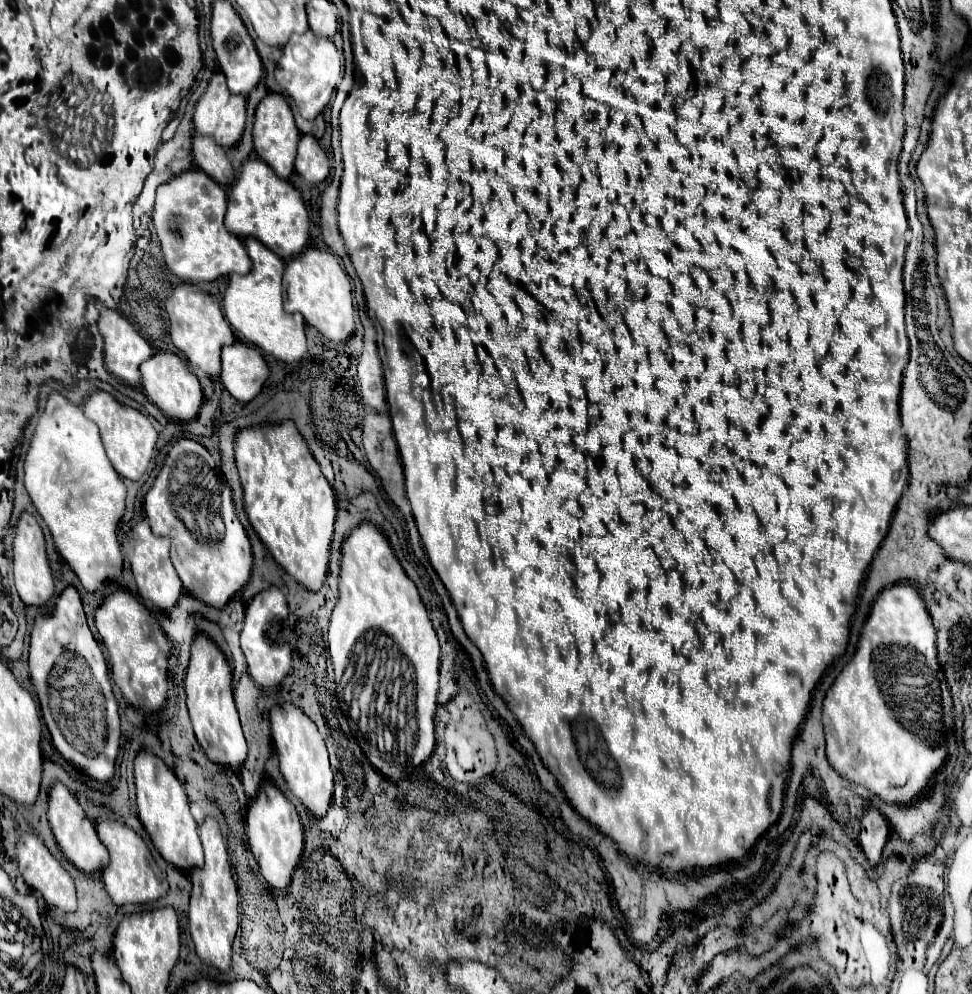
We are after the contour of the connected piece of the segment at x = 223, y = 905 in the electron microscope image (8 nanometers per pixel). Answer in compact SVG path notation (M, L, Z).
M205 819L199 825L201 843L205 849L205 865L193 867L189 871L189 881L193 885L191 889L191 901L189 901L189 931L191 939L195 943L197 955L215 965L221 971L229 971L231 965L231 945L235 939L235 933L239 929L239 899L237 899L237 885L231 875L229 867L229 855L227 855L227 841L223 839L221 827L215 819Z

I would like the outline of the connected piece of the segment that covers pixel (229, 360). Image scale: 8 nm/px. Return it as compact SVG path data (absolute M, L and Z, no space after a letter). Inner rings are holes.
M235 341L221 349L219 381L237 401L251 401L261 391L267 375L267 363L255 347Z

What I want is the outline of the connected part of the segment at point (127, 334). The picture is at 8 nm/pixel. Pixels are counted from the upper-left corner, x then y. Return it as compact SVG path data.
M115 309L101 311L99 333L105 341L107 369L125 383L137 385L141 379L139 365L153 355L151 345Z

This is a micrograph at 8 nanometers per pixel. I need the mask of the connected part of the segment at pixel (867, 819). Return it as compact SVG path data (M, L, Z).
M869 807L863 813L861 819L861 835L859 835L859 843L863 847L863 851L867 853L871 865L877 865L881 859L881 851L883 845L889 839L889 825L883 819L883 813L877 807Z

